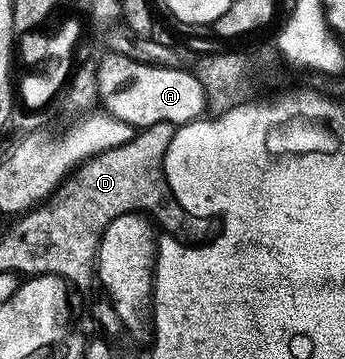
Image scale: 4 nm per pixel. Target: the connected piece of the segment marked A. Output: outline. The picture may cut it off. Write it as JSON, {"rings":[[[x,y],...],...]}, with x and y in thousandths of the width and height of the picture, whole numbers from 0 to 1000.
{"rings":[[[330,142],[307,145],[304,153],[304,162],[281,170],[284,273],[301,312],[319,326],[388,354],[446,348],[464,337],[484,337],[504,354],[522,354],[574,334],[591,318],[583,312],[597,312],[594,256],[571,220],[568,201],[548,195],[545,203],[545,189],[536,187],[481,192],[475,181],[420,178]]]}

